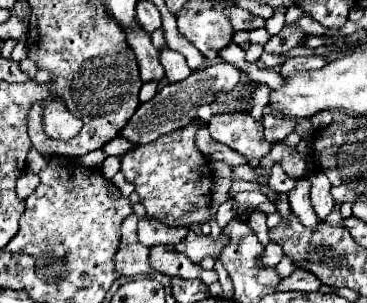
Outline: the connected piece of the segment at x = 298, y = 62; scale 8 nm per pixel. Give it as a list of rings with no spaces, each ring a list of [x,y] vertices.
[[[293,57],[293,59],[287,59],[283,65],[281,65],[281,75],[283,77],[289,77],[293,73],[299,73],[299,71],[309,71],[309,69],[321,69],[325,67],[325,63],[329,63],[327,57]]]

